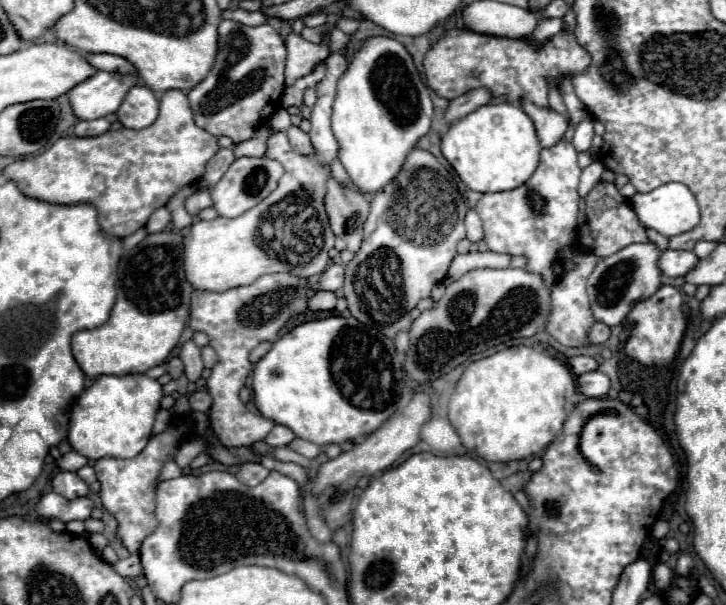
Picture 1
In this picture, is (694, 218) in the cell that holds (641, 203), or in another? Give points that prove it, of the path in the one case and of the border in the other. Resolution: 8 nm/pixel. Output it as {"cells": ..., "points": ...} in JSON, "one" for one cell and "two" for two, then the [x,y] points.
{"cells":"one","points":[[647,203]]}

